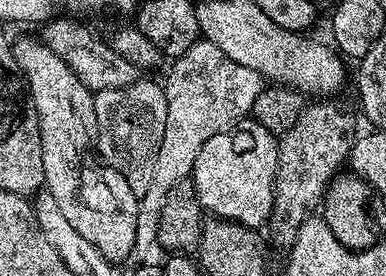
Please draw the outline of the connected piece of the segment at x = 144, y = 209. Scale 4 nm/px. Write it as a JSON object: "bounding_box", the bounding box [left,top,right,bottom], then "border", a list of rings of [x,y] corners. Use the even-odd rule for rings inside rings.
{"bounding_box":[135,38,265,251],"border":[[[200,38],[184,55],[174,60],[171,72],[165,78],[167,92],[167,116],[165,133],[161,137],[159,152],[151,167],[151,180],[147,191],[139,199],[139,216],[137,217],[137,237],[135,251],[147,251],[157,243],[157,225],[159,210],[165,203],[165,197],[177,181],[188,178],[195,168],[197,153],[201,145],[209,141],[228,127],[234,127],[244,117],[251,115],[251,106],[262,93],[265,80],[253,69],[245,69],[234,63],[217,49],[208,39]]]}

